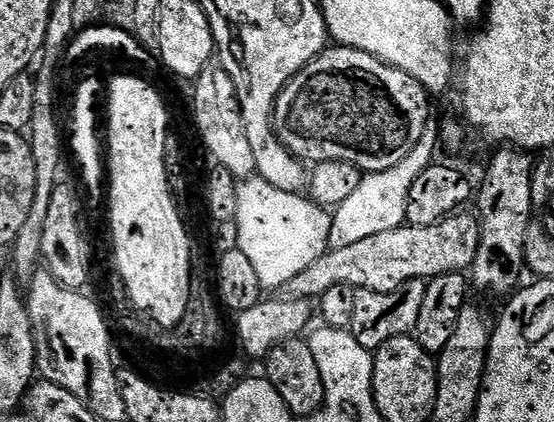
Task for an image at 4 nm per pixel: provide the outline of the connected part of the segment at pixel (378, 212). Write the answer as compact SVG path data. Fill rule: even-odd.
M431 117L423 127L423 135L420 136L419 143L408 152L406 159L385 172L362 176L357 190L338 205L332 214L330 248L342 249L353 243L362 242L363 239L369 239L373 235L402 228L406 224L409 217L407 197L410 189L419 175L433 165L439 139L441 143L442 131L443 127L440 127L437 118Z

